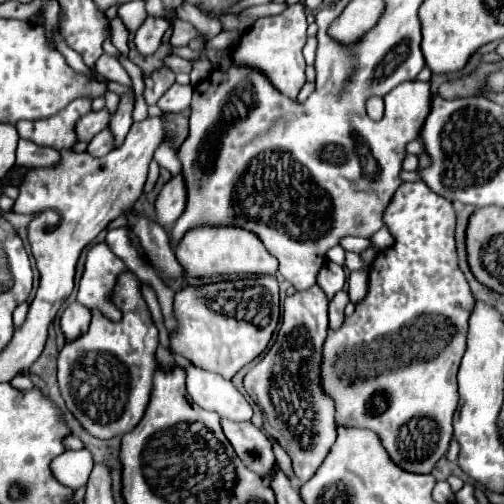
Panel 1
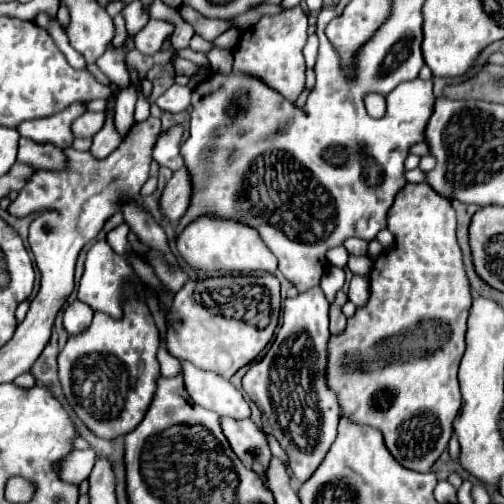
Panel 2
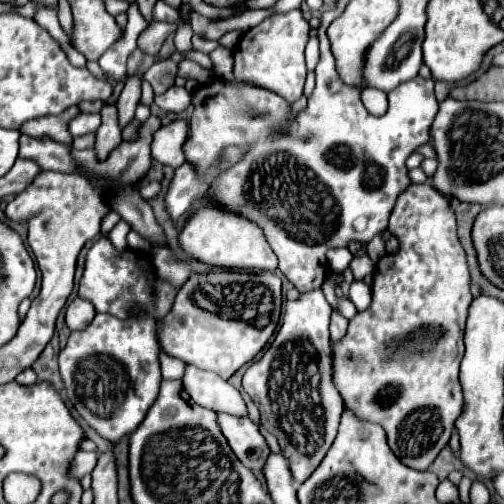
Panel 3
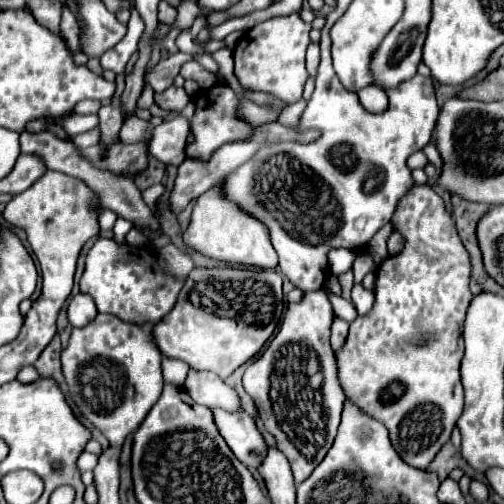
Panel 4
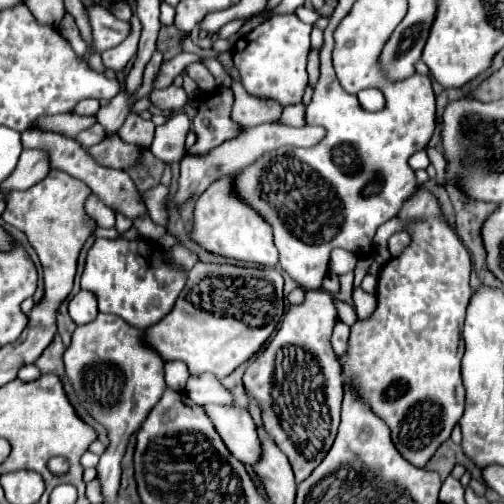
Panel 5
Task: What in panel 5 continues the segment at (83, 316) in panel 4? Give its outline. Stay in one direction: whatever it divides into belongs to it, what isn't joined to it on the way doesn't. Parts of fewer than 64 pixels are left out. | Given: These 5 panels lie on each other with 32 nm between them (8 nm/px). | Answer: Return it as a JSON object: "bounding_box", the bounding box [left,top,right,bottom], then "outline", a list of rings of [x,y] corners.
{"bounding_box":[70,290,98,324],"outline":[[[80,290],[72,300],[70,300],[70,316],[76,324],[88,324],[98,316],[98,302],[96,296],[90,290]]]}

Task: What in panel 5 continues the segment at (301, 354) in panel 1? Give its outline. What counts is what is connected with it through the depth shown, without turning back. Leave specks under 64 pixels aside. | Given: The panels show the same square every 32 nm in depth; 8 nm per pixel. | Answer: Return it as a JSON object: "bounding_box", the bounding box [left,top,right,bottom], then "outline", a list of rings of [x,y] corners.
{"bounding_box":[244,290,342,484],"outline":[[[308,290],[306,300],[302,306],[290,306],[288,312],[282,318],[280,330],[272,338],[272,342],[264,348],[264,352],[258,352],[256,358],[248,364],[244,372],[244,386],[248,392],[252,392],[262,408],[262,422],[266,432],[274,438],[276,446],[288,456],[296,484],[324,460],[328,450],[332,448],[332,442],[338,432],[340,424],[340,404],[342,404],[342,366],[332,350],[330,336],[338,322],[338,310],[332,300],[332,296],[324,290]]]}

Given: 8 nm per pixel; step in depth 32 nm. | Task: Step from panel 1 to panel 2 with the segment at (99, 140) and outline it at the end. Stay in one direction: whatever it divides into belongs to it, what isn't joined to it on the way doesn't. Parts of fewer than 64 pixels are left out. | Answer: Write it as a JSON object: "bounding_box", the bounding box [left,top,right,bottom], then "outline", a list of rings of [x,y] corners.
{"bounding_box":[90,108,120,158],"outline":[[[106,108],[106,120],[104,120],[104,126],[98,130],[98,134],[94,136],[94,142],[92,142],[92,148],[90,152],[96,156],[96,158],[106,158],[112,150],[116,150],[120,146],[120,134],[114,126],[114,110],[112,108]]]}

